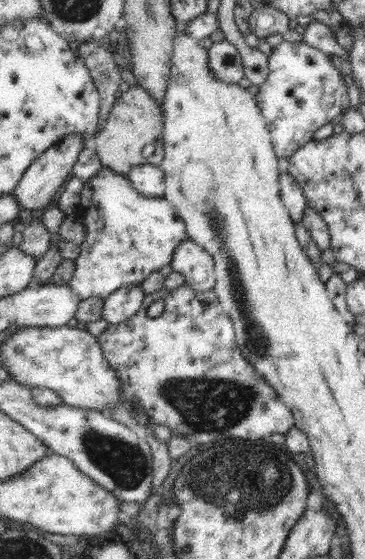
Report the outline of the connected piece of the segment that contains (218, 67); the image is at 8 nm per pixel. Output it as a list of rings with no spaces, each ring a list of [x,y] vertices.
[[[226,40],[212,44],[208,49],[208,62],[209,70],[223,83],[238,84],[245,78],[240,52]]]

